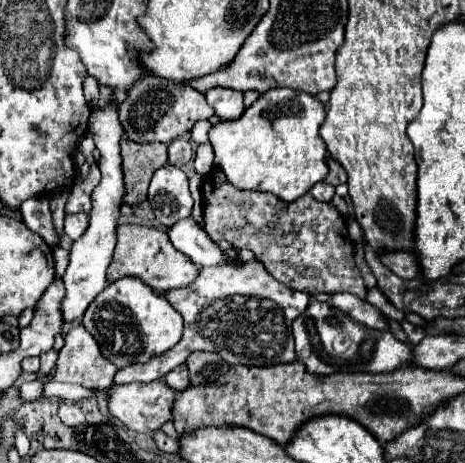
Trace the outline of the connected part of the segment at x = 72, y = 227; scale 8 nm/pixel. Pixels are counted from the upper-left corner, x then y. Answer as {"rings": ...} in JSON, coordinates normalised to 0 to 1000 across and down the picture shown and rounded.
{"rings":[[[161,460],[161,464],[144,464],[140,469],[140,503],[161,521],[170,516],[183,495],[191,490],[191,464],[187,460]]]}

